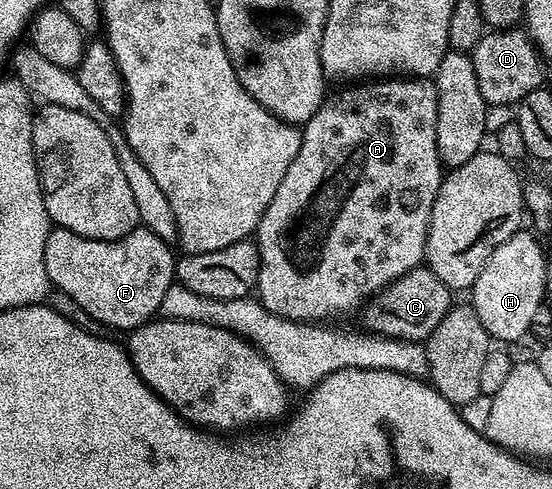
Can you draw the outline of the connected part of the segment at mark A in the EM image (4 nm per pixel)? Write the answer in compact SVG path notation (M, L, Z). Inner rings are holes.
M382 78L377 82L362 82L357 86L346 86L343 92L331 95L322 101L320 110L301 129L302 141L280 190L268 202L268 210L258 223L256 243L260 254L260 274L256 285L256 296L263 307L284 319L305 322L334 322L337 316L357 313L371 298L384 291L396 278L408 274L408 270L419 267L426 258L426 235L432 206L442 185L444 165L436 146L436 114L438 113L438 91L430 78Z

